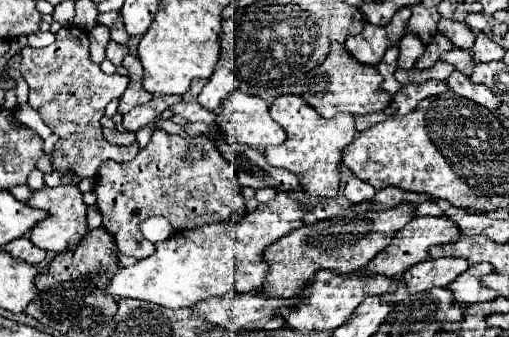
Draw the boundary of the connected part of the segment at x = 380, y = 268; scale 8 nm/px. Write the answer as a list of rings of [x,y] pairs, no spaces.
[[[414,217],[402,231],[398,231],[392,237],[392,243],[380,251],[366,267],[364,273],[380,273],[386,277],[398,277],[402,275],[406,269],[410,269],[410,265],[416,265],[418,261],[426,261],[430,255],[430,247],[440,245],[440,243],[450,243],[450,241],[458,241],[462,237],[458,225],[454,225],[450,219],[446,217]]]

